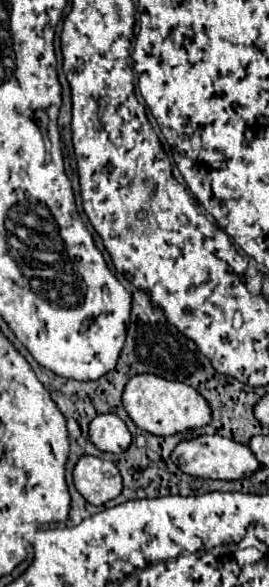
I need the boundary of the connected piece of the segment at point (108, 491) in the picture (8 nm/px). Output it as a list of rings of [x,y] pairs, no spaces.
[[[83,455],[73,469],[73,483],[77,491],[91,505],[103,505],[121,493],[121,475],[115,463]]]

